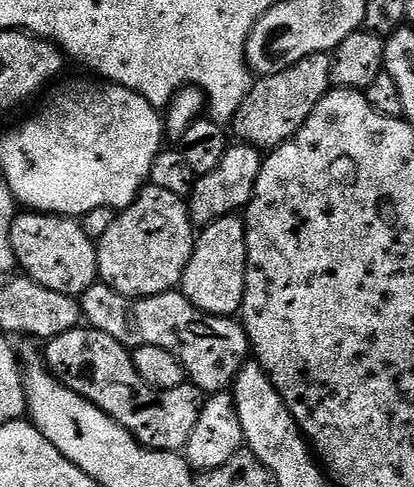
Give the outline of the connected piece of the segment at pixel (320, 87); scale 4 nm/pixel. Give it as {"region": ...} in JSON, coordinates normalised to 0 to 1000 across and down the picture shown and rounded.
{"region":[[[795,109],[749,111],[749,119],[729,119],[729,127],[710,127],[710,136],[671,152],[626,158],[556,248],[565,279],[570,269],[568,285],[609,304],[655,308],[710,283],[739,242],[758,234],[758,218],[768,218],[768,209],[778,209],[778,201],[802,181],[800,133]]]}

